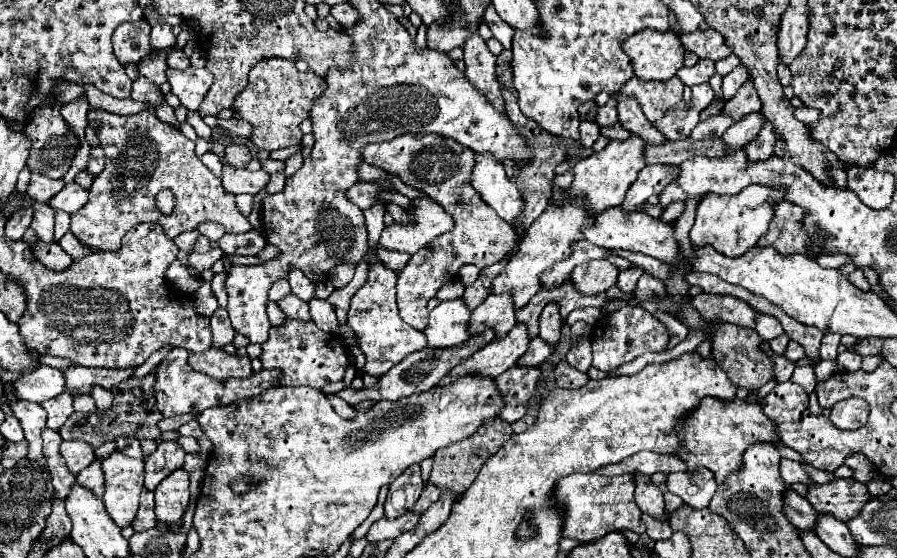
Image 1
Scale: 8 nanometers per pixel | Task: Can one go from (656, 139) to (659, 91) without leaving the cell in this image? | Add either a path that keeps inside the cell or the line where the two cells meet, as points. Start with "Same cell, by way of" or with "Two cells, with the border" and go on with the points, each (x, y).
Two cells, with the border (618, 93), (625, 97), (636, 99), (643, 110), (643, 115), (651, 123), (655, 124)

